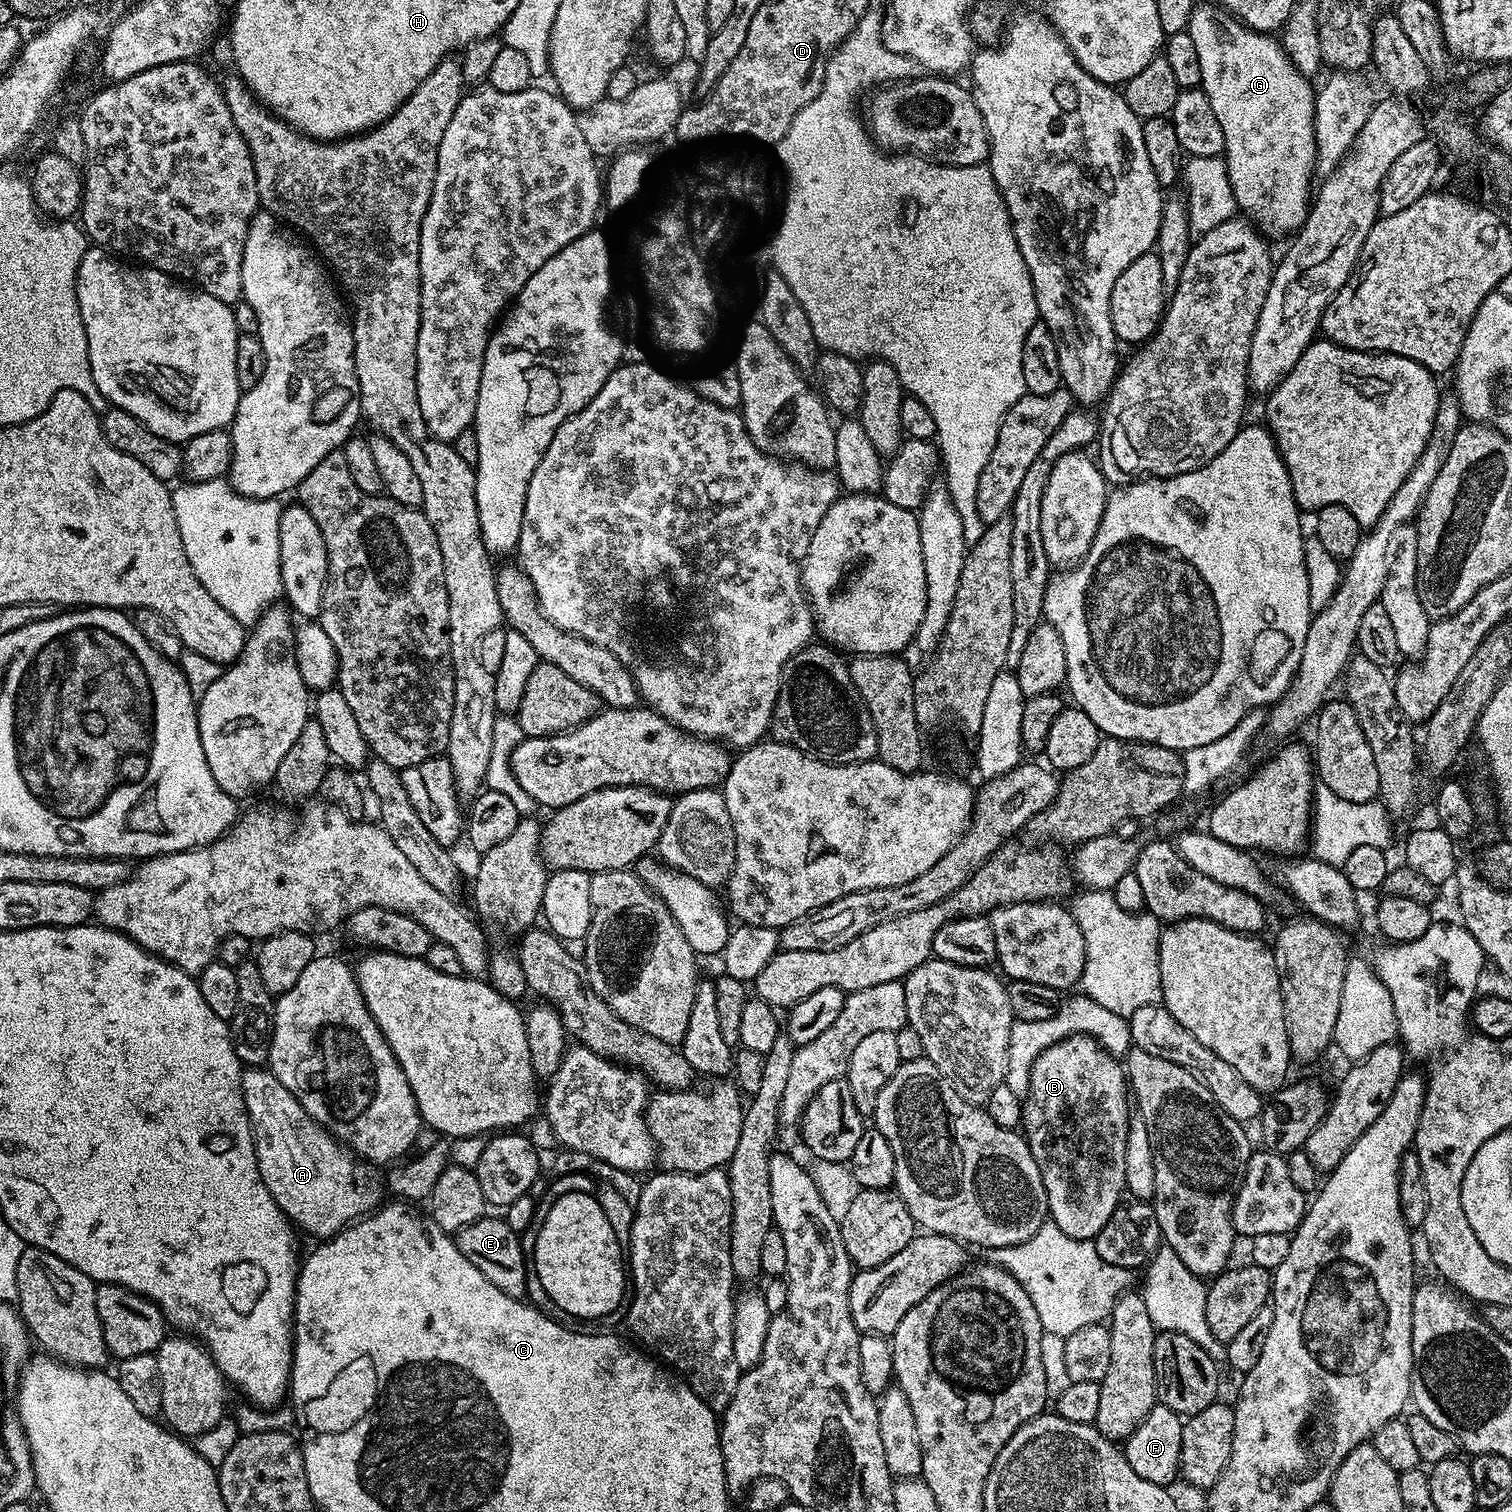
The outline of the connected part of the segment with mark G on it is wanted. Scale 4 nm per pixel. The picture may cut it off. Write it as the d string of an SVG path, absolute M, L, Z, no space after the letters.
M1204 2L1197 3L1196 9L1190 14L1190 22L1187 29L1190 39L1194 42L1194 47L1198 50L1198 59L1202 65L1202 82L1200 87L1203 88L1206 98L1210 98L1210 110L1214 110L1215 116L1218 117L1218 126L1222 126L1222 138L1224 139L1224 151L1222 153L1228 173L1230 174L1230 186L1234 190L1236 207L1247 219L1256 225L1257 229L1265 237L1284 236L1295 234L1300 231L1304 225L1304 219L1308 216L1310 201L1314 196L1314 186L1312 190L1312 175L1317 175L1316 166L1316 131L1314 130L1314 118L1316 117L1316 92L1307 75L1299 72L1296 65L1288 56L1287 50L1283 43L1275 35L1267 32L1255 32L1253 28L1248 28L1237 20L1231 12L1225 12L1223 8L1216 7L1215 3Z

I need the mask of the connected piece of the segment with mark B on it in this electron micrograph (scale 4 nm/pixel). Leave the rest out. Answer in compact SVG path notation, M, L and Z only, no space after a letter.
M1075 1035L1065 1038L1050 1046L1041 1056L1034 1061L1029 1074L1029 1088L1024 1101L1024 1119L1022 1121L1022 1135L1028 1141L1030 1150L1038 1162L1038 1170L1042 1174L1042 1182L1046 1186L1048 1195L1048 1214L1050 1220L1057 1224L1058 1229L1070 1238L1095 1240L1099 1231L1110 1221L1110 1216L1120 1204L1126 1189L1126 1144L1128 1142L1128 1124L1134 1115L1133 1105L1130 1103L1130 1083L1126 1075L1126 1068L1117 1057L1113 1056L1097 1040L1090 1035Z

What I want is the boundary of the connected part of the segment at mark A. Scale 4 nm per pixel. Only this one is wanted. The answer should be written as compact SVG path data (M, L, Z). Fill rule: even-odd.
M248 1066L243 1073L242 1098L252 1127L256 1165L262 1182L266 1182L266 1190L270 1190L284 1215L293 1225L301 1224L310 1235L320 1236L316 1238L336 1236L361 1219L366 1206L345 1194L352 1187L357 1161L341 1147L335 1136L314 1123L310 1114L302 1110L298 1098L294 1098L267 1067Z

